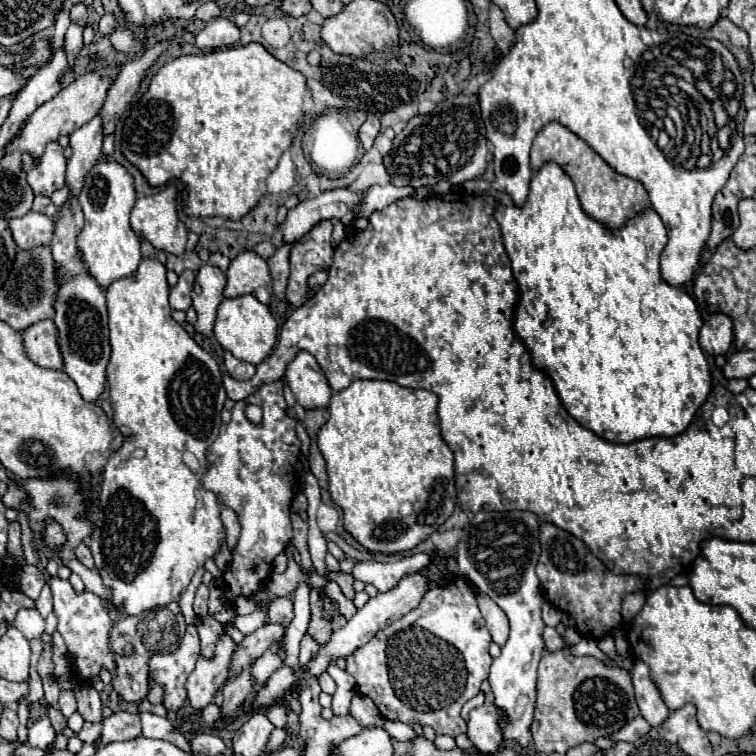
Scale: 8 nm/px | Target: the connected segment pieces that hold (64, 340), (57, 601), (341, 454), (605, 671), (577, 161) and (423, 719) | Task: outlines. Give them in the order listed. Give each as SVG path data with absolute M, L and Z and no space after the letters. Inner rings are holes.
M74 198L70 204L58 210L56 230L52 238L52 254L54 266L60 278L58 300L54 304L56 316L54 322L58 326L60 350L64 356L64 372L76 382L82 398L86 402L96 402L106 386L106 366L110 360L110 342L106 330L106 296L102 288L88 274L86 266L82 266L82 258L78 254L78 246L74 242L74 234L78 234L78 226L82 226L82 210L78 210L78 202Z
M58 576L50 578L50 588L54 594L54 614L58 618L58 632L62 634L66 642L66 650L72 658L72 672L78 682L92 682L100 680L100 670L106 668L110 672L116 670L114 652L110 650L110 630L112 630L112 618L108 610L104 608L102 600L84 590L76 592L68 580L60 580Z
M354 380L330 400L330 418L318 434L318 446L328 466L330 496L344 510L344 528L370 552L392 554L412 550L454 512L454 454L440 434L436 406L438 396L434 392L404 388L388 380ZM404 502L412 504L412 514L400 514Z
M566 648L558 652L544 650L544 656L538 666L536 692L538 692L538 700L536 700L534 722L530 730L534 736L536 750L544 754L552 754L552 752L566 754L570 748L582 742L594 742L600 736L610 736L640 714L640 708L634 700L634 690L632 690L632 680L628 670L618 666L606 666L602 660L592 656L580 656L580 658L572 656L568 654Z
M558 122L544 126L532 144L532 154L530 154L532 168L538 170L546 162L558 164L570 176L570 180L576 186L584 212L592 220L596 220L612 230L622 228L630 218L638 216L642 210L646 210L650 206L648 192L644 190L644 186L640 182L616 174L584 140L580 140L576 134L572 134L568 128L564 128Z
M454 578L454 580L452 580L450 584L446 584L446 586L432 586L432 588L424 594L424 598L422 598L422 602L420 602L420 606L418 606L416 610L412 610L412 612L408 612L406 616L402 616L400 620L392 622L390 626L386 626L384 630L380 630L368 644L364 644L364 646L356 648L352 654L348 654L348 656L346 656L346 672L348 672L350 676L354 676L354 680L356 680L356 690L358 690L360 694L368 696L368 698L376 704L376 708L380 710L380 714L382 714L386 720L398 720L398 722L404 722L404 724L420 724L422 728L424 728L424 726L430 726L430 728L434 728L436 736L446 734L446 736L456 738L458 734L466 732L466 722L464 722L462 716L460 716L462 706L464 706L470 698L474 698L474 696L480 692L480 682L488 678L488 668L490 668L490 664L492 664L492 656L488 654L488 644L490 644L490 642L492 642L490 632L488 632L488 628L484 626L484 618L482 618L482 614L480 614L480 610L478 610L478 604L476 604L476 592L472 590L472 586L470 586L464 578Z

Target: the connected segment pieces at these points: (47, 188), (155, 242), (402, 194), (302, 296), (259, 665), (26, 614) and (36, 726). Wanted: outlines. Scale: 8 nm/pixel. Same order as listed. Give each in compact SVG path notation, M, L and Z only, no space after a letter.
M58 142L46 146L46 152L38 164L32 164L30 158L24 158L24 170L28 172L28 184L32 190L36 194L50 196L64 184L66 158L62 154L62 146Z
M166 184L164 188L160 188L156 194L144 196L140 200L136 200L134 208L132 208L132 216L130 216L130 224L132 230L146 238L156 250L164 250L170 254L184 254L184 246L188 240L188 230L184 226L184 222L180 222L178 212L176 212L176 184Z
M394 184L372 186L372 188L368 188L368 192L364 196L364 202L362 202L356 218L360 218L360 216L368 218L374 210L382 210L390 202L396 202L396 200L406 198L406 196L412 196L412 194L414 194L414 188L412 186L394 186Z
M320 222L308 234L304 234L290 252L290 280L286 298L292 306L302 306L308 300L308 276L332 266L334 248L330 244L332 222Z
M282 638L276 640L252 666L252 676L272 676L280 666L282 666L282 656L278 654L282 648Z
M22 608L22 610L18 612L16 620L14 620L14 626L16 626L28 640L32 640L32 638L38 638L38 640L40 640L40 636L44 634L44 618L38 614L36 608L30 608L30 610Z
M42 718L28 726L28 736L26 736L24 744L30 748L46 748L48 744L54 742L54 738L56 738L56 732L54 732L50 720Z

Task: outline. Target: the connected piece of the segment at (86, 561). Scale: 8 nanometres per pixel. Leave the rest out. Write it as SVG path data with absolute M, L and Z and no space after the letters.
M80 542L74 552L76 552L76 558L78 558L86 568L90 568L90 570L96 568L96 566L94 566L94 560L92 560L92 554L90 554L90 548L88 548L84 542Z

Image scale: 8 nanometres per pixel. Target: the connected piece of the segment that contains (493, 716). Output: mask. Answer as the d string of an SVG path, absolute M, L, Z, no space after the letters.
M486 702L470 712L466 734L482 754L494 754L502 748L504 744L500 726L502 716L504 712L494 702Z

